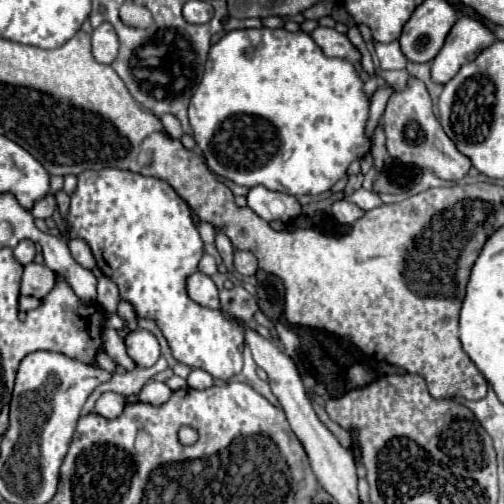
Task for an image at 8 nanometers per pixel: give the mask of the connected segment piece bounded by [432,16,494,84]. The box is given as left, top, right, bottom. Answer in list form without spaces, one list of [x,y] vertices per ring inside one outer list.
[[[462,16],[452,26],[442,50],[432,60],[432,80],[446,84],[456,76],[462,64],[472,62],[480,50],[494,42],[494,34],[476,18]]]

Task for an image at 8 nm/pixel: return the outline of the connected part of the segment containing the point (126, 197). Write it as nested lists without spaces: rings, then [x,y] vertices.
[[[118,168],[84,170],[78,174],[76,190],[70,194],[70,210],[66,222],[68,236],[84,240],[90,246],[98,268],[102,272],[106,270],[106,276],[118,286],[120,300],[130,302],[138,318],[150,318],[156,322],[168,340],[172,356],[180,364],[186,364],[190,368],[204,368],[208,374],[222,382],[228,382],[242,370],[242,328],[230,324],[218,310],[204,308],[188,296],[186,280],[198,270],[204,244],[200,240],[198,228],[194,226],[188,204],[174,192],[170,184]]]

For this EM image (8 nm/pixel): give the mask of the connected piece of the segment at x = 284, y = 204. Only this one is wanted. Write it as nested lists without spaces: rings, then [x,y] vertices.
[[[264,186],[250,188],[246,198],[248,198],[248,206],[266,222],[272,222],[272,220],[288,222],[288,220],[296,218],[302,208],[294,196],[282,194],[282,192],[272,192]]]

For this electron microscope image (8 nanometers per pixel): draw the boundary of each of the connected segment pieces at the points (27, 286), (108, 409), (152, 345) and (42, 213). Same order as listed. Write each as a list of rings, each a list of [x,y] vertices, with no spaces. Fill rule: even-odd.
[[[34,262],[24,266],[20,294],[36,296],[42,300],[54,286],[56,286],[56,274],[52,270],[48,270],[48,266],[34,264]]]
[[[104,392],[98,398],[98,402],[94,404],[94,414],[100,414],[104,418],[116,418],[124,406],[126,406],[126,396],[114,394],[114,392]]]
[[[136,330],[126,334],[126,352],[132,358],[132,362],[138,368],[150,368],[156,364],[160,358],[160,346],[158,340],[146,332],[146,330]]]
[[[46,196],[46,198],[38,200],[30,212],[32,212],[34,218],[50,218],[52,212],[54,212],[54,206],[56,206],[54,196]]]

